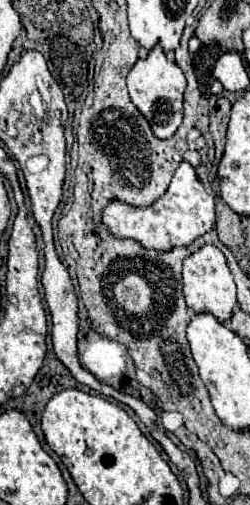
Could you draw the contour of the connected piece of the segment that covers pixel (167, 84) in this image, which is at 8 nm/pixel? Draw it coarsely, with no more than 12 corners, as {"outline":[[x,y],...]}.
{"outline":[[159,44],[127,76],[157,138],[183,120],[185,74]]}

